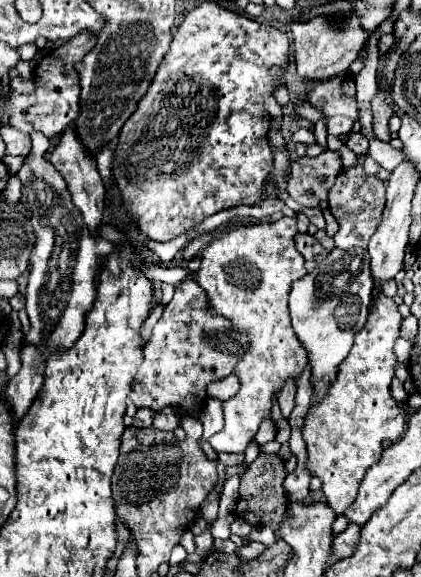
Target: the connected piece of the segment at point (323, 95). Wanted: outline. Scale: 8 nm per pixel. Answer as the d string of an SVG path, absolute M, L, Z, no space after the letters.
M347 72L335 74L331 78L315 80L315 86L307 92L307 100L319 108L325 116L341 114L351 118L353 122L359 118L359 106L357 98L351 98L351 102L343 102L343 82L347 80Z

